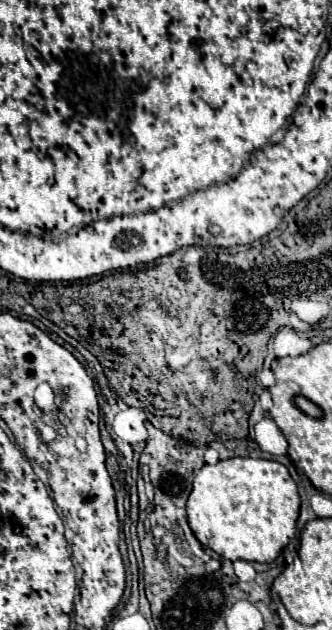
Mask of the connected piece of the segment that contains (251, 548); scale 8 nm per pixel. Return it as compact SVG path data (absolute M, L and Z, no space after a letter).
M228 458L196 472L186 512L194 536L222 558L272 562L296 536L300 496L284 464L260 458Z

